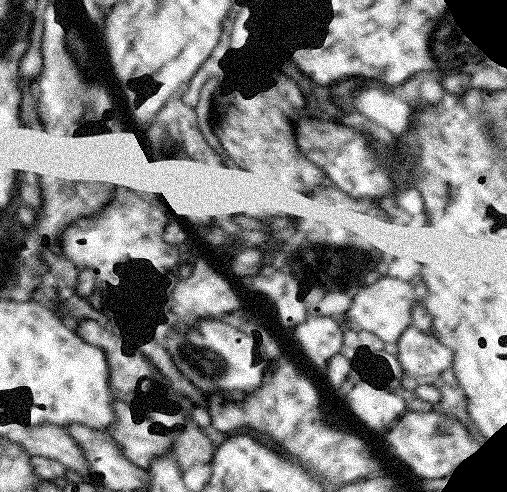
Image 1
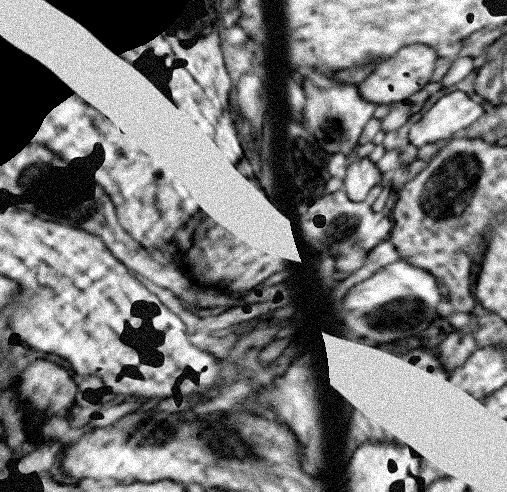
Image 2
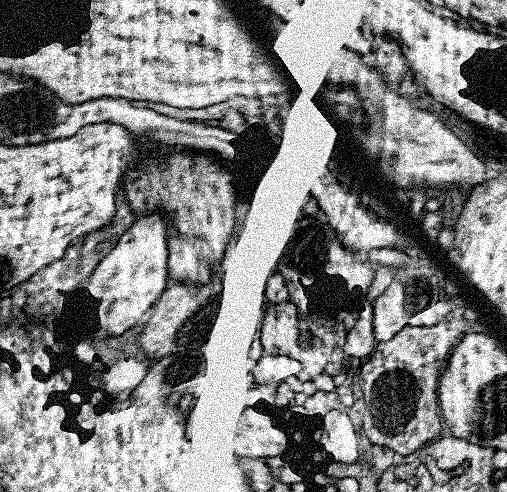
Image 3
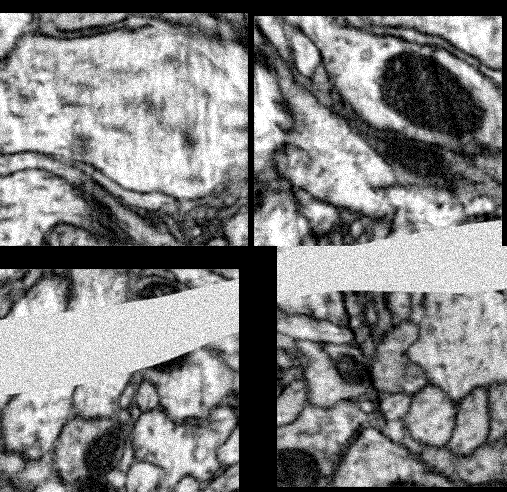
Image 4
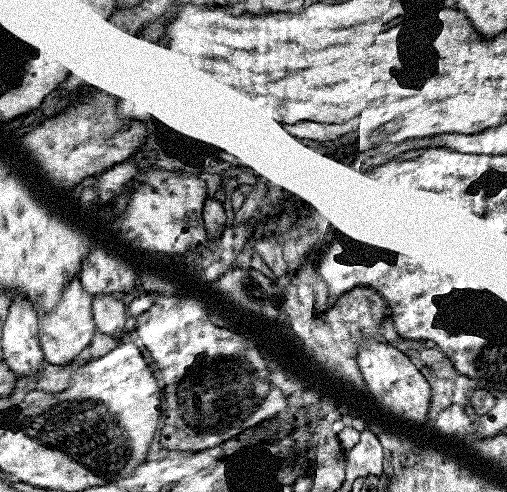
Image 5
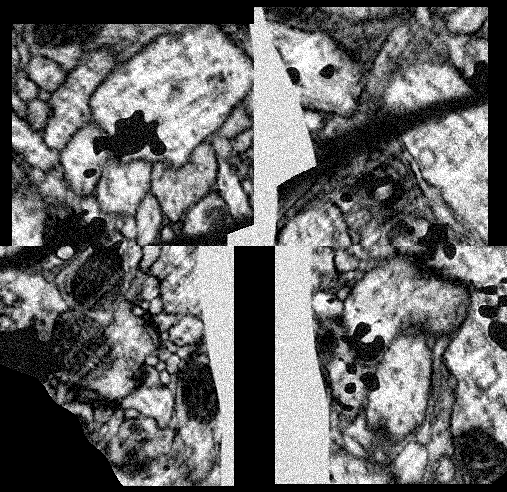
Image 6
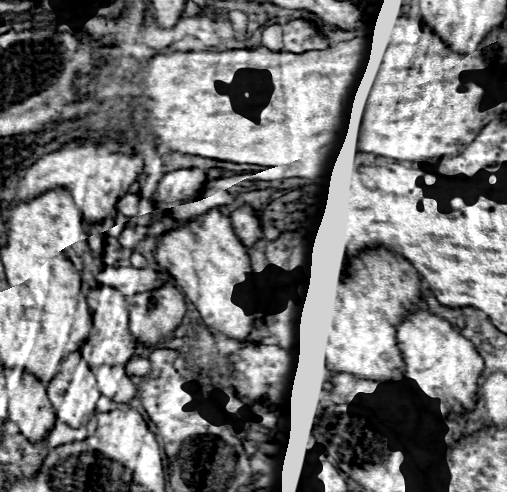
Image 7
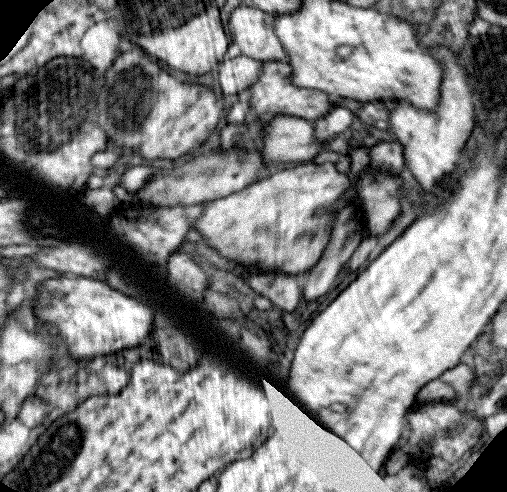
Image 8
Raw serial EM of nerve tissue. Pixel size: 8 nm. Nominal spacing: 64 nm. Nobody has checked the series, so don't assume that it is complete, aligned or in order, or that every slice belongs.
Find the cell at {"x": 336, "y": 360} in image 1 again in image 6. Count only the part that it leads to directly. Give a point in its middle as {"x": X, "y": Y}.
{"x": 161, "y": 322}

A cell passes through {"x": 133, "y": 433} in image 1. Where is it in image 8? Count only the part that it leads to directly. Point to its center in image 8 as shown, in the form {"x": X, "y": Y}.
{"x": 254, "y": 31}

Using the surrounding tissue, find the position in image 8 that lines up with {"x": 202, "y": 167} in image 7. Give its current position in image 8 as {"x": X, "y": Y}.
{"x": 380, "y": 240}

